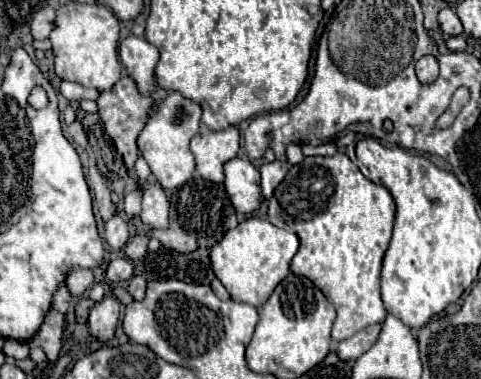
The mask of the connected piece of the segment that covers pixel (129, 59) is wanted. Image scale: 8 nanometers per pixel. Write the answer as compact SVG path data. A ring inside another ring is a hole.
M128 36L119 45L119 57L128 70L128 76L136 82L140 94L154 94L154 70L158 64L158 50L138 36Z

